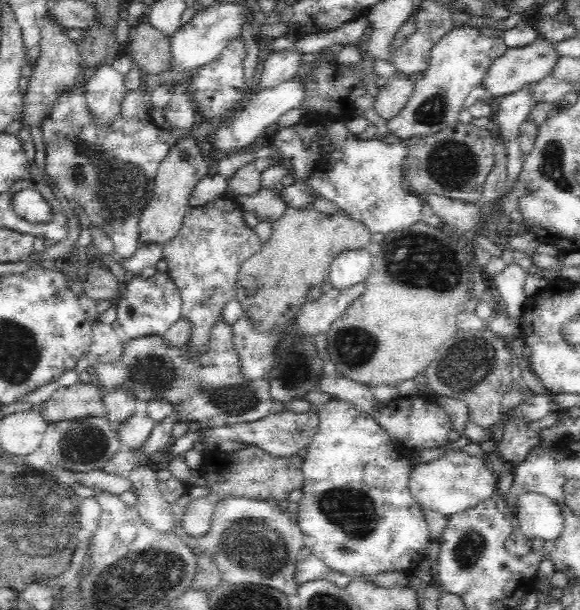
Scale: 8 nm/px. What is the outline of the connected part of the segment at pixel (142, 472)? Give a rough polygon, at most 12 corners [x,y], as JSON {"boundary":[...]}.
{"boundary":[[141,462],[128,475],[143,520],[177,529],[157,472]]}

